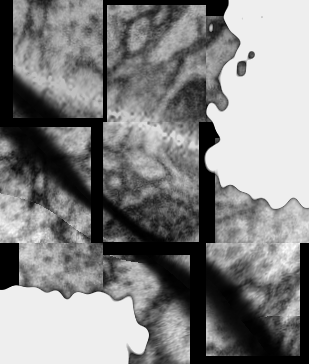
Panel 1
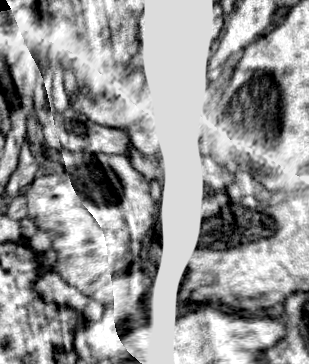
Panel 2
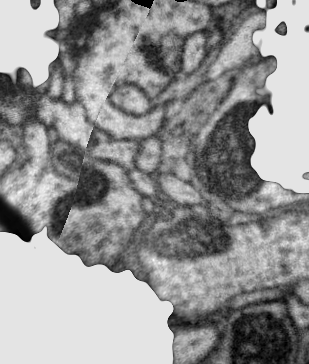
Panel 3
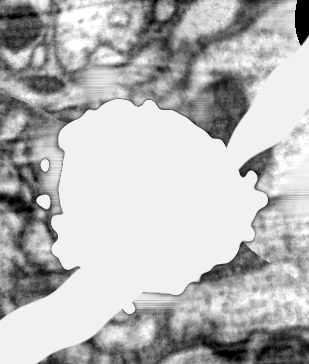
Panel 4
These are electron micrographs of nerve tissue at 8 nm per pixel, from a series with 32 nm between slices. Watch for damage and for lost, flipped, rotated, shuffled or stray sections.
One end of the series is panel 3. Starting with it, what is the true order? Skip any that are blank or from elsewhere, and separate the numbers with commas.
3, 1, 2, 4

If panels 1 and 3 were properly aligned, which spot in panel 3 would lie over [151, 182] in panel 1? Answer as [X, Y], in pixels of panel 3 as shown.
[180, 204]

